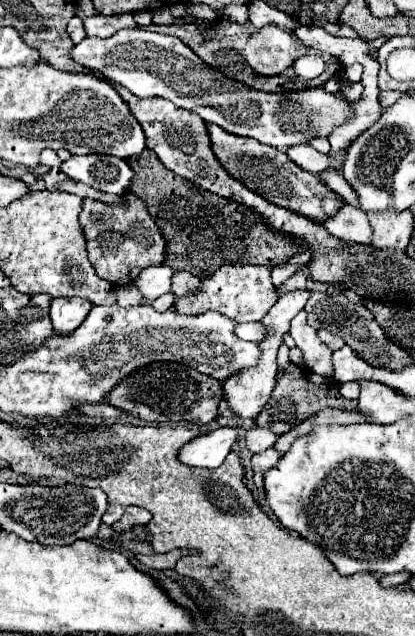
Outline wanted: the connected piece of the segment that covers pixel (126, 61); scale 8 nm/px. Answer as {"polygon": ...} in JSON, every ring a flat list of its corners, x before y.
{"polygon":[[122,29,108,39,84,37,72,49,72,59,122,83,138,97,164,97,182,109,198,113,204,121,220,125,228,133,252,137,278,149,302,145,314,137,330,137,336,127,354,117,352,103,342,105,342,97,328,93,322,85,290,93,254,91,208,67,194,53,154,53,154,45,148,45,148,39,136,39,136,29]]}

